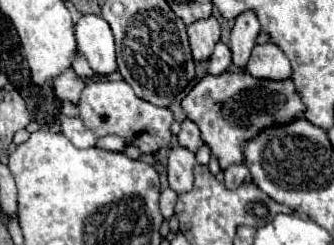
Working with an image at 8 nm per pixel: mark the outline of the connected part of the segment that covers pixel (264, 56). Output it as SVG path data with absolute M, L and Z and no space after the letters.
M265 43L253 47L245 71L261 79L287 79L291 77L291 63L277 45Z

